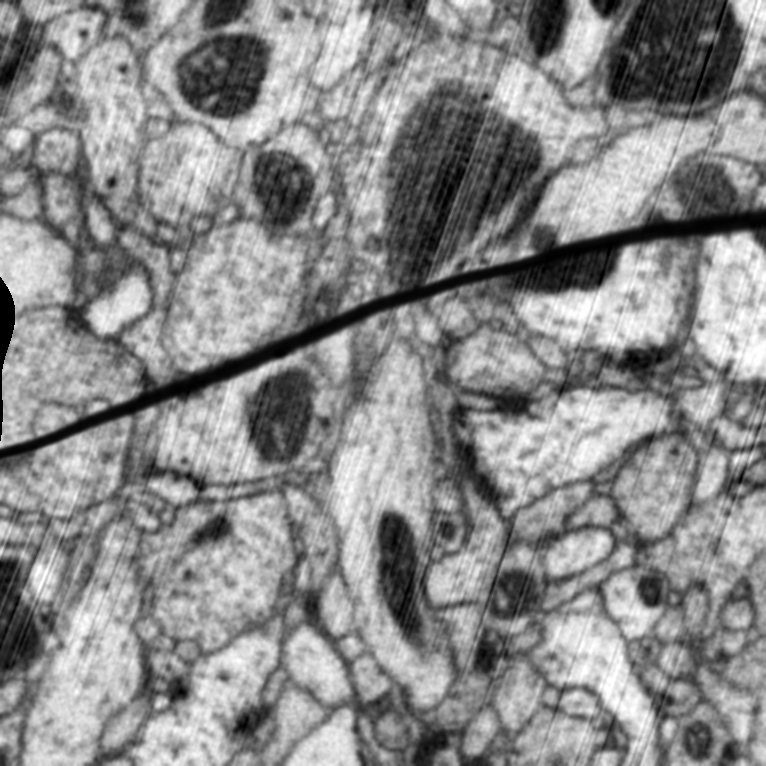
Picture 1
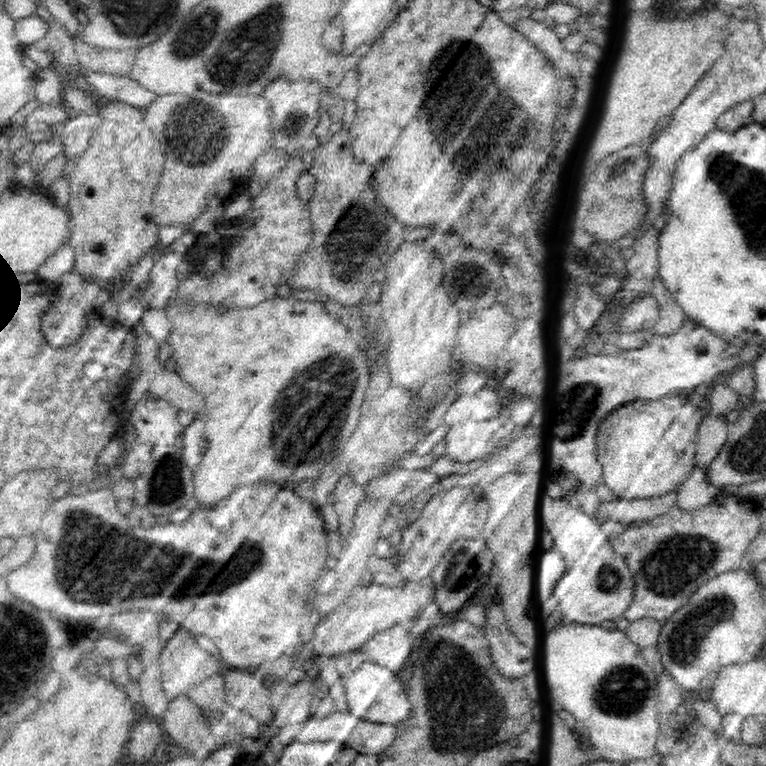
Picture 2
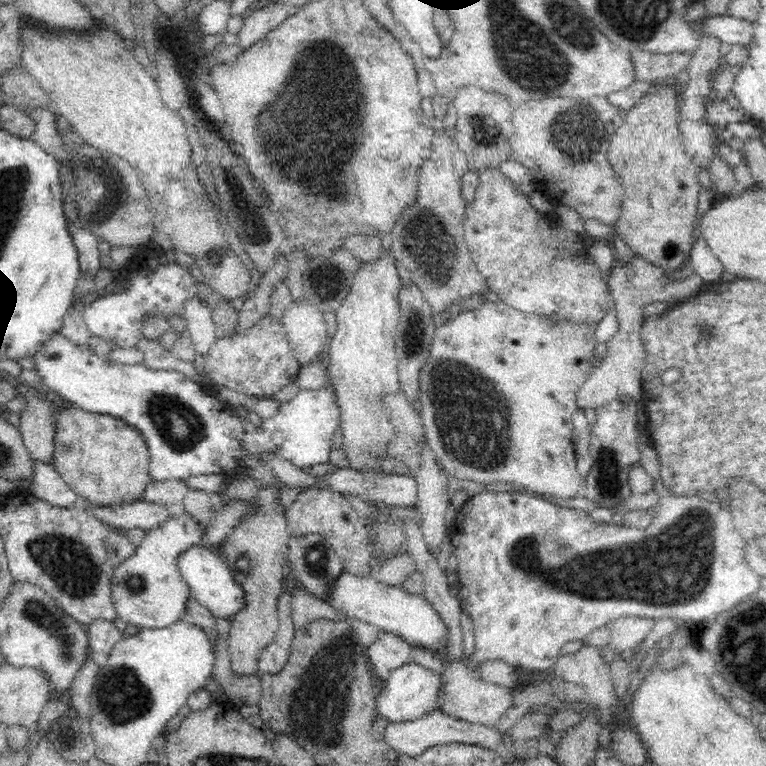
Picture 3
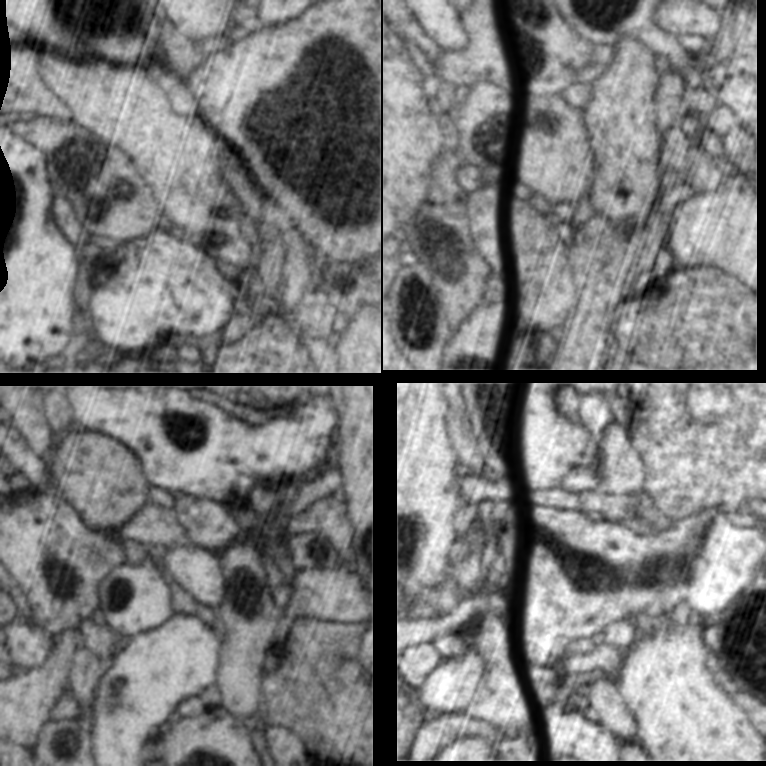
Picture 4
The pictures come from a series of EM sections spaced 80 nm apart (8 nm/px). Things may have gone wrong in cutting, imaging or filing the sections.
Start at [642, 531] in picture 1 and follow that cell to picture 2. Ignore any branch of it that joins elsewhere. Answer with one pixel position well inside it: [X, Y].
[647, 449]

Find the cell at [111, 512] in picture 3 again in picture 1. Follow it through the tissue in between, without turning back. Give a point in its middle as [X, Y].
[599, 511]

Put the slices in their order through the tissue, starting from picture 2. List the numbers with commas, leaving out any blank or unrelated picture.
2, 3, 4, 1

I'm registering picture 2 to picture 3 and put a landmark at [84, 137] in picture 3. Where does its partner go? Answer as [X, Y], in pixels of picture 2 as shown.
[653, 134]

